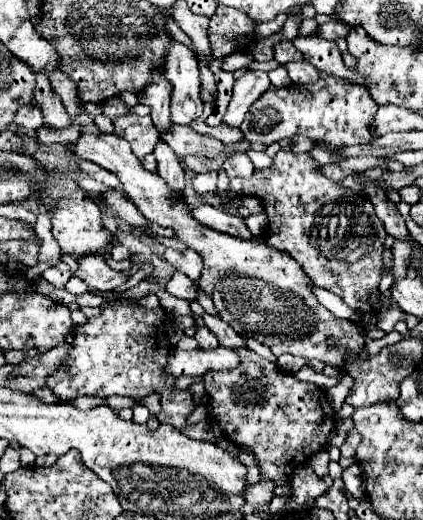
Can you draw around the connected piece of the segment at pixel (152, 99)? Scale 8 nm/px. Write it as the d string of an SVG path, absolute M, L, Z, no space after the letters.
M160 71L154 73L154 83L138 95L138 101L150 105L150 117L160 133L170 129L170 83Z

